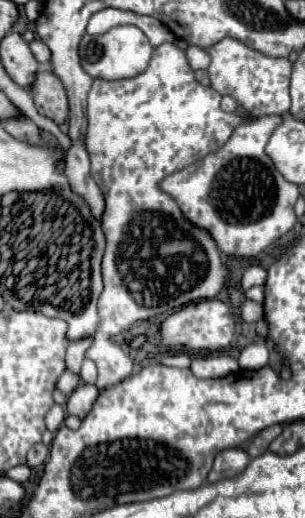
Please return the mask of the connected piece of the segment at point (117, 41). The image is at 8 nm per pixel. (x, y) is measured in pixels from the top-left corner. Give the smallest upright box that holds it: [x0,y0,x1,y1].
[80,26,152,80]

